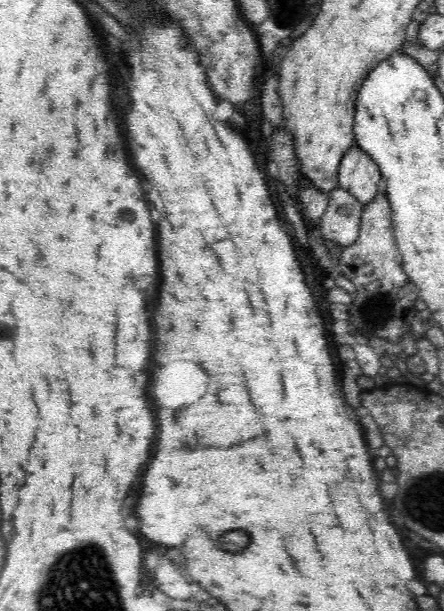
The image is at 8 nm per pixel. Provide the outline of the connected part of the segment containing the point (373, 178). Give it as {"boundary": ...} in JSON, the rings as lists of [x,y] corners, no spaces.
{"boundary":[[[358,145],[345,151],[338,171],[339,187],[364,206],[371,203],[382,183],[379,166]]]}

